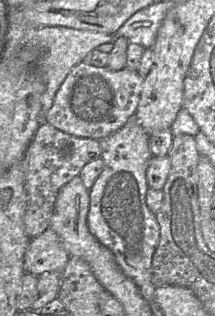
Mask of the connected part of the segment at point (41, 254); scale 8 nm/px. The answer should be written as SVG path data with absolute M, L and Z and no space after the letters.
M48 227L41 234L30 239L24 254L23 267L25 272L36 276L49 271L61 273L69 256L61 239Z

